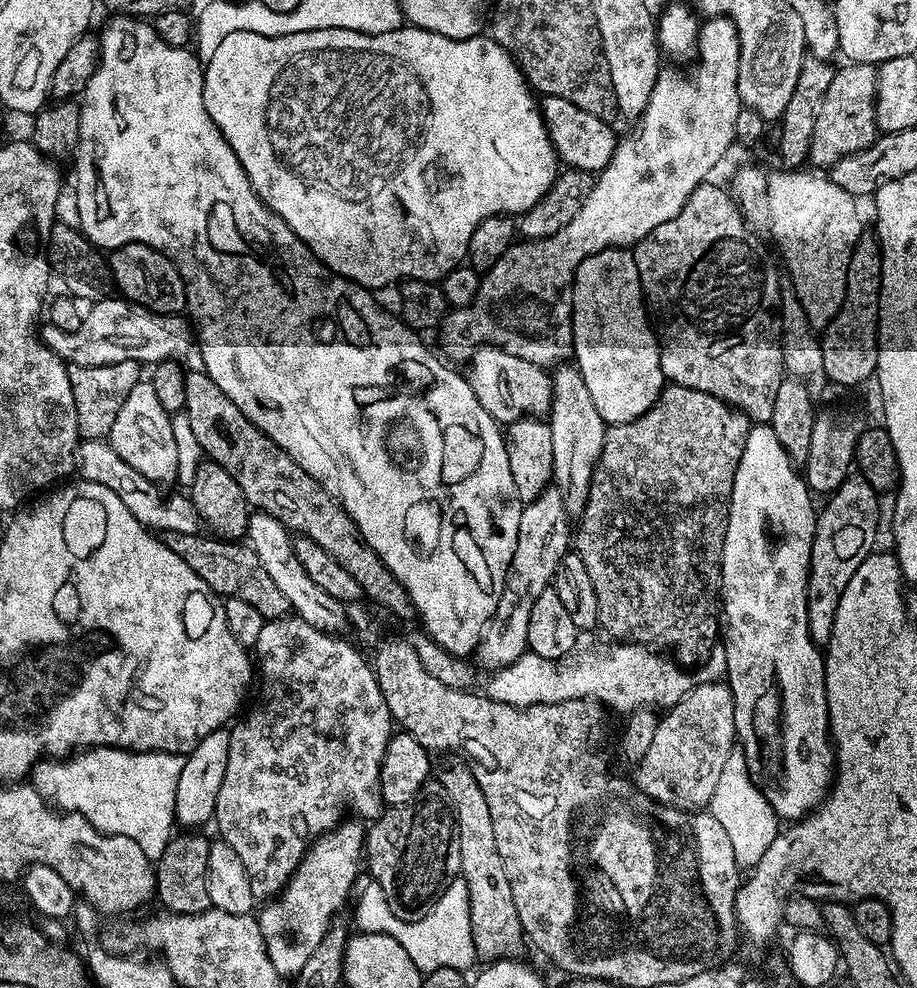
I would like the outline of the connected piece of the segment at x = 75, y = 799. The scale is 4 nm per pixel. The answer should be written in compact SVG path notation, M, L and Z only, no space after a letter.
M90 748L73 755L71 759L42 760L32 769L30 783L60 812L81 812L106 836L134 838L134 842L142 846L142 854L155 862L162 858L162 850L166 850L174 835L174 798L178 790L178 774L182 774L183 765L184 756L174 752Z

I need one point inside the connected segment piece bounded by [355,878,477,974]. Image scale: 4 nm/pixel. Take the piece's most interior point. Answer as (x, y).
(442, 939)

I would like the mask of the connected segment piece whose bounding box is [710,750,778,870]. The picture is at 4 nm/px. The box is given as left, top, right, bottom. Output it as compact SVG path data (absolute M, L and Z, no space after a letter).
M733 750L726 758L726 766L722 766L722 774L716 780L718 787L714 789L710 811L714 818L718 818L722 830L730 838L730 846L734 846L734 858L741 869L751 870L766 854L770 842L778 833L778 817L770 802L764 796L761 785L757 783L748 770L748 761L743 751Z

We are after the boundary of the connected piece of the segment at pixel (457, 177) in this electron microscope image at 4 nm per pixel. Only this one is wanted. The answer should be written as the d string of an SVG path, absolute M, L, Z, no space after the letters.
M306 30L302 34L286 34L278 38L266 38L262 34L249 32L226 34L226 38L218 42L218 50L214 50L214 58L206 61L204 101L210 118L230 142L234 154L238 154L238 162L242 162L242 170L246 170L246 178L259 194L261 202L270 211L276 212L278 218L282 218L282 222L294 230L296 237L307 244L313 257L331 272L369 290L406 280L436 282L467 257L470 234L474 234L478 222L488 216L519 217L520 213L530 210L530 206L544 197L558 175L558 157L544 125L544 116L519 64L497 40L480 44L480 48L484 48L484 52L476 52L476 56L484 56L484 92L476 96L476 104L484 104L484 108L476 108L476 112L472 112L472 116L476 116L472 124L480 124L480 128L472 128L476 136L428 136L432 117L430 98L418 77L405 64L399 64L389 56L373 52L329 50L328 30Z

